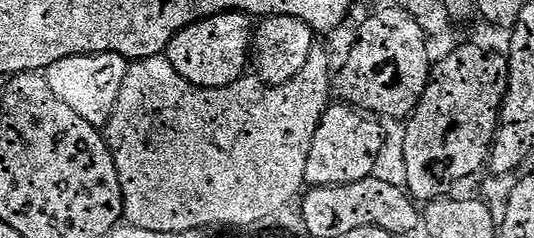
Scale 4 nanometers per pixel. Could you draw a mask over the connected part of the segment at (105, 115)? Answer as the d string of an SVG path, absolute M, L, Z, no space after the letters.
M86 53L53 63L46 69L45 76L47 85L57 100L64 101L72 111L81 115L81 119L85 119L86 123L103 127L110 119L111 112L115 110L128 64L126 57L116 53Z

